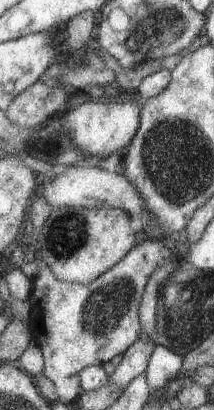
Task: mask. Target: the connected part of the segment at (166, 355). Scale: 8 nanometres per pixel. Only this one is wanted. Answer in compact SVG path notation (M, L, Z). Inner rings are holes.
M155 344L144 372L148 388L153 392L167 385L178 374L182 359L172 350Z

